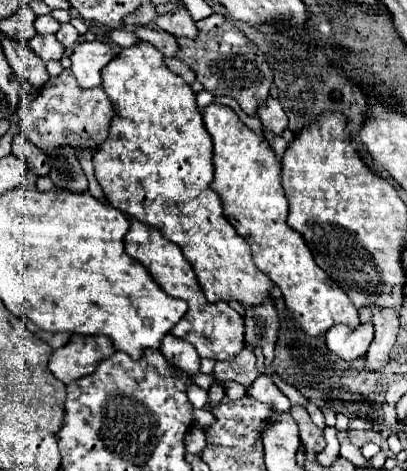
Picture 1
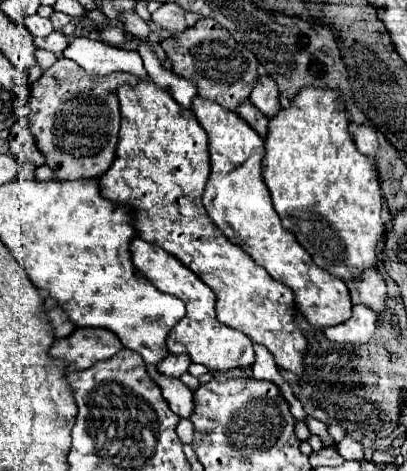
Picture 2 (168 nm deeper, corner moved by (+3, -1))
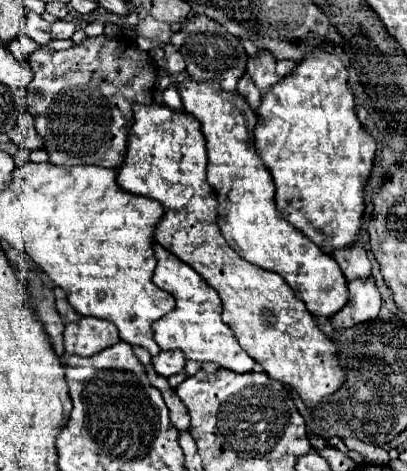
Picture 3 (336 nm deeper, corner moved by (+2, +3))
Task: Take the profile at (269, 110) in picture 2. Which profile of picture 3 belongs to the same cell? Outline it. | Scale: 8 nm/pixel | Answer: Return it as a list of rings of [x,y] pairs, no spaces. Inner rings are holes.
[[[258,50],[254,56],[248,58],[246,72],[250,74],[260,92],[266,92],[266,88],[274,86],[280,80],[280,76],[276,74],[276,60],[266,50]]]

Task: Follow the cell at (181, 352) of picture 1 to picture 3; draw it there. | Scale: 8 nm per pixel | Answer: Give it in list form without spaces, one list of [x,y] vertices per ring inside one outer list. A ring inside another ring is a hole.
[[[172,350],[172,352],[160,352],[152,358],[152,366],[156,368],[156,374],[170,378],[172,374],[178,374],[184,370],[184,362],[186,358],[182,356],[182,352]]]

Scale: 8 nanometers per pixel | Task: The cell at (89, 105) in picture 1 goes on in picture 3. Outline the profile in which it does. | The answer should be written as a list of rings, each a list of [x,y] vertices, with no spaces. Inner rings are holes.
[[[94,36],[74,44],[68,50],[38,48],[28,60],[34,78],[26,92],[26,110],[34,116],[38,134],[44,138],[44,150],[56,166],[94,164],[102,168],[120,168],[126,158],[128,130],[134,122],[134,104],[152,104],[152,90],[156,86],[156,66],[148,52],[138,50],[134,38],[128,36]]]

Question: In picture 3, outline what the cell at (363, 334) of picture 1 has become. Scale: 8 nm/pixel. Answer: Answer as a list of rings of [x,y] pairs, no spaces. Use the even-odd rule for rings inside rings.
[[[360,278],[348,282],[348,302],[342,310],[338,310],[330,322],[336,328],[352,328],[360,322],[376,320],[380,310],[380,292],[376,288],[374,278]]]

